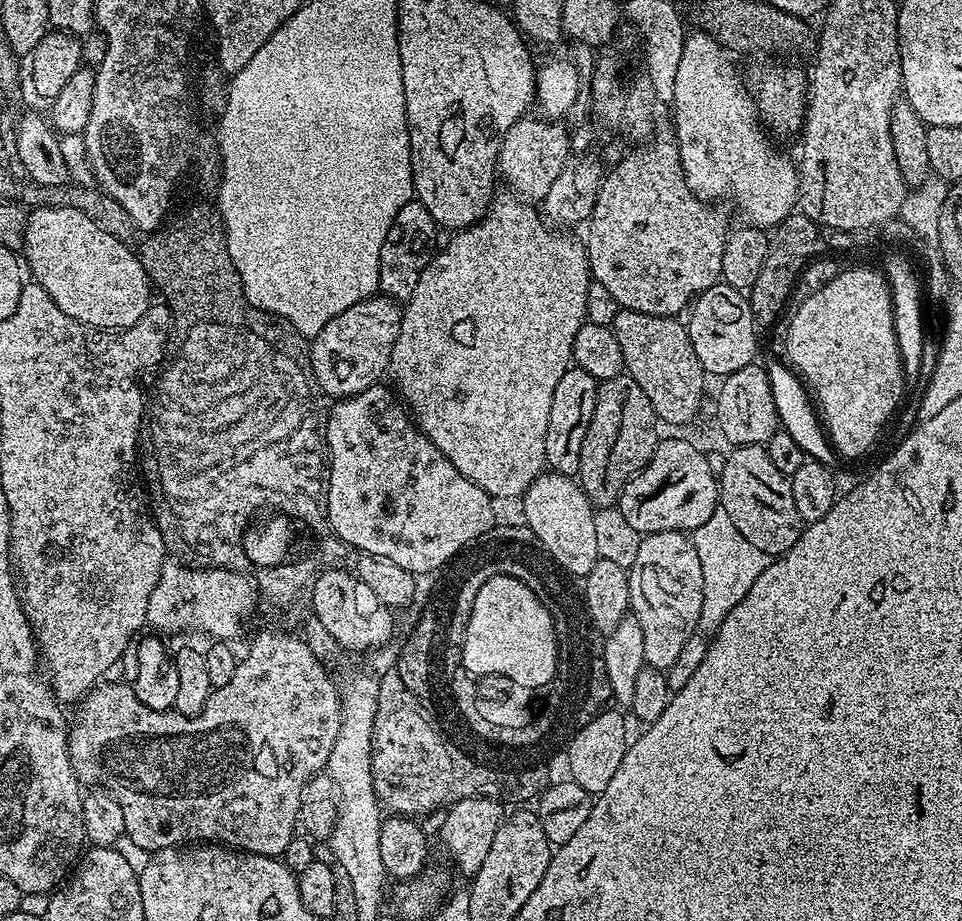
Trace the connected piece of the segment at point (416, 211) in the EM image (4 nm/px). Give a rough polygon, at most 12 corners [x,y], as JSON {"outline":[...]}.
{"outline":[[413,198],[394,214],[379,291],[406,302],[438,251],[438,226]]}

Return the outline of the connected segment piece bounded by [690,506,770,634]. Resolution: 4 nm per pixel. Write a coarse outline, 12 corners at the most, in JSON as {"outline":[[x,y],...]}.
{"outline":[[717,507],[690,534],[699,631],[715,634],[770,558]]}

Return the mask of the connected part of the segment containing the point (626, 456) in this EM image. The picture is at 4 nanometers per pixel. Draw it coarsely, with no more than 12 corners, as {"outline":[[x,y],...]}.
{"outline":[[634,378],[598,390],[578,483],[597,509],[660,445]]}

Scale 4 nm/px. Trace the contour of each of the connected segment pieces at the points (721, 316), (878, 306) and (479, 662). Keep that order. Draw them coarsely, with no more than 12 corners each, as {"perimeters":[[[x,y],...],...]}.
{"perimeters":[[[717,282],[686,320],[709,377],[753,363],[749,297]],[[845,267],[784,348],[833,449],[875,446],[906,393],[885,273]],[[490,578],[470,610],[468,668],[556,680],[546,606]]]}

